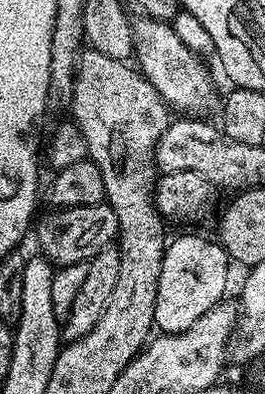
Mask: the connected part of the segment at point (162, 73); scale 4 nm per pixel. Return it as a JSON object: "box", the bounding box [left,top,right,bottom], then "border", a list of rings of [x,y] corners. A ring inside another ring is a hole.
{"box":[132,16,218,115],"border":[[[139,16],[135,18],[132,24],[133,31],[133,56],[137,59],[137,68],[143,74],[145,79],[158,91],[158,95],[164,101],[165,105],[173,110],[182,109],[186,115],[208,115],[212,108],[217,108],[218,97],[216,101],[216,85],[212,82],[212,77],[208,74],[208,69],[200,54],[190,51],[186,43],[176,34],[175,28],[167,21],[154,20],[152,17]]]}

